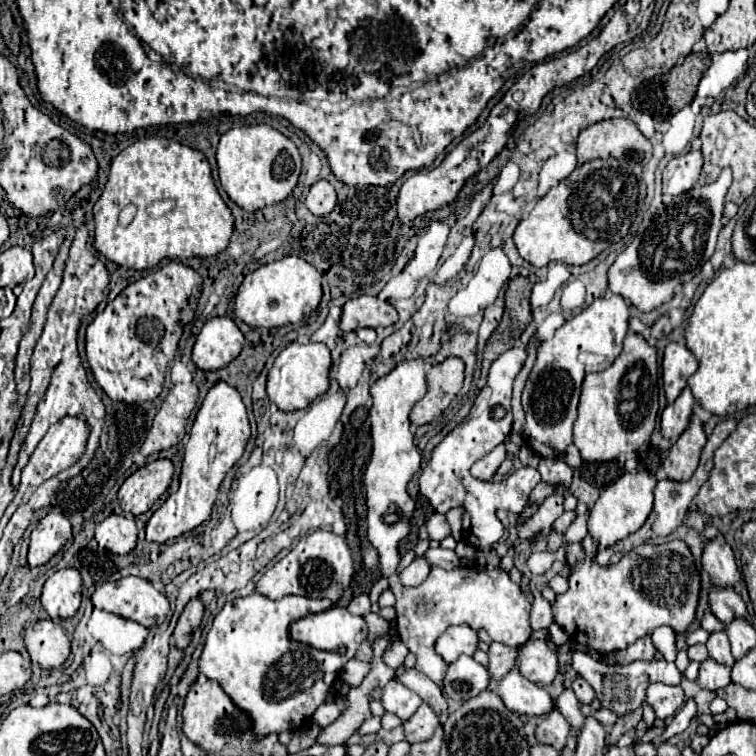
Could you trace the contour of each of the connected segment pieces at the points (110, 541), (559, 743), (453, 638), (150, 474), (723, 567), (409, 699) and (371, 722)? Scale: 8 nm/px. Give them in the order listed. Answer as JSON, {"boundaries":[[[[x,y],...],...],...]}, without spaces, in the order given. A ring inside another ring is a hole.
{"boundaries":[[[[109,516],[95,528],[95,540],[113,554],[129,554],[137,542],[133,516]]],[[[553,710],[547,720],[543,720],[537,730],[535,730],[535,736],[539,742],[543,744],[549,744],[553,746],[555,750],[561,750],[567,742],[567,736],[569,736],[569,730],[571,730],[571,724],[569,720],[559,712],[559,710]]],[[[449,626],[435,642],[435,652],[447,662],[455,662],[461,654],[473,654],[477,650],[475,630],[469,626]]],[[[155,460],[135,470],[119,488],[119,504],[123,512],[143,514],[147,512],[155,500],[169,488],[173,478],[171,460]]],[[[717,534],[713,540],[705,542],[701,564],[711,580],[719,586],[733,586],[741,578],[735,564],[735,554],[723,534]]],[[[391,680],[383,688],[383,708],[391,714],[397,714],[401,720],[409,720],[421,706],[421,702],[423,700],[415,692],[411,692],[409,688],[395,680]]],[[[369,718],[369,720],[365,720],[365,722],[357,728],[357,734],[361,734],[361,736],[373,734],[373,732],[379,732],[379,728],[381,728],[381,718]]]]}

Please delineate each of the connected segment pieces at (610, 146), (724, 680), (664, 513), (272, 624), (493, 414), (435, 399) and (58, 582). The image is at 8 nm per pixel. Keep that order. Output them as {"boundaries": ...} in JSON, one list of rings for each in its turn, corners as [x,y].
{"boundaries":[[[[611,118],[597,124],[591,124],[589,128],[579,132],[577,138],[577,160],[579,164],[595,160],[595,158],[617,158],[617,160],[629,160],[635,164],[647,164],[651,160],[651,142],[637,130],[635,122],[629,118]]],[[[711,658],[701,662],[699,678],[697,678],[697,684],[701,688],[715,692],[719,688],[725,688],[729,682],[731,682],[731,668],[727,668],[727,664],[719,664]]],[[[727,418],[727,420],[723,420],[723,422],[719,422],[719,424],[715,426],[713,434],[707,438],[707,444],[705,444],[703,454],[701,454],[699,468],[695,470],[695,474],[693,474],[693,478],[691,478],[691,480],[687,480],[687,482],[673,482],[673,480],[663,478],[663,480],[659,480],[659,482],[657,482],[657,486],[655,486],[655,504],[653,504],[653,510],[651,510],[651,514],[649,514],[647,522],[643,524],[643,528],[641,528],[641,530],[638,530],[624,540],[619,541],[615,545],[606,549],[611,552],[609,556],[613,556],[617,552],[630,551],[631,549],[641,545],[643,542],[651,540],[651,538],[669,536],[671,532],[675,532],[675,530],[683,524],[683,518],[685,518],[685,514],[687,514],[687,510],[689,510],[689,502],[695,498],[695,494],[699,492],[699,488],[707,482],[707,476],[709,476],[709,472],[711,472],[711,456],[713,456],[715,448],[719,448],[719,444],[723,444],[723,440],[727,440],[727,436],[729,436],[735,428],[737,428],[737,420],[735,420],[735,418]]],[[[253,592],[247,598],[227,602],[215,616],[199,658],[199,672],[209,680],[219,682],[233,704],[247,714],[257,740],[305,726],[315,710],[325,704],[347,658],[339,652],[323,652],[291,640],[289,624],[331,606],[333,602],[329,600],[313,600],[305,596],[269,600],[263,594]]],[[[511,348],[491,364],[487,384],[475,398],[469,416],[463,418],[463,422],[433,448],[431,460],[427,462],[419,478],[421,494],[429,498],[431,506],[437,512],[447,514],[451,508],[463,508],[463,540],[481,550],[491,548],[503,536],[503,524],[495,516],[497,508],[507,508],[521,514],[529,494],[541,480],[538,470],[530,466],[522,467],[501,482],[481,482],[475,480],[469,472],[473,462],[489,454],[511,432],[511,388],[515,376],[525,364],[525,358],[525,348]]],[[[447,358],[427,372],[427,394],[411,410],[411,422],[423,426],[435,420],[457,396],[463,386],[465,364],[459,358]]],[[[75,568],[57,570],[45,580],[41,604],[51,620],[61,622],[79,610],[81,602],[81,574]]]]}

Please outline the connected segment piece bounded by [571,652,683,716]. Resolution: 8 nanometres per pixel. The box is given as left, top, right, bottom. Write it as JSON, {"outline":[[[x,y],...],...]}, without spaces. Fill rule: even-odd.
{"outline":[[[573,652],[571,666],[579,676],[583,676],[595,688],[601,704],[619,716],[633,712],[635,708],[639,708],[645,702],[645,690],[647,690],[649,682],[665,682],[669,686],[677,686],[683,680],[675,662],[667,662],[667,660],[653,660],[653,662],[637,660],[631,664],[625,664],[625,666],[623,664],[607,666],[607,664],[601,664],[599,660],[595,660],[587,652]]]}

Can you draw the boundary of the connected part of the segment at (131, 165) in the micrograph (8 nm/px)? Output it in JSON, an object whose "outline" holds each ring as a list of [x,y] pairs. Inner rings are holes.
{"outline":[[[169,138],[135,142],[113,158],[109,180],[93,208],[93,220],[93,246],[107,260],[131,270],[153,268],[163,258],[215,256],[227,248],[233,232],[231,210],[215,188],[207,158],[199,150]],[[161,200],[169,200],[173,206],[161,216],[149,214],[149,208]],[[127,204],[137,206],[137,216],[127,228],[121,228],[117,216]]]}

